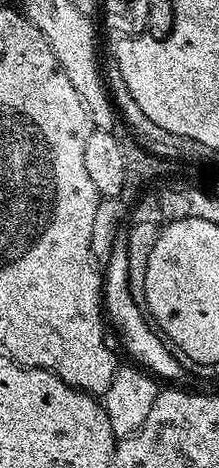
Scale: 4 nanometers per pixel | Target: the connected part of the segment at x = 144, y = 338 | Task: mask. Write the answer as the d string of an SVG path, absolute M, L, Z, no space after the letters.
M128 227L117 230L113 240L113 252L105 261L106 272L103 272L104 317L108 327L113 328L119 338L122 348L132 357L136 365L145 369L148 373L159 377L175 380L182 376L183 368L180 362L171 354L172 349L166 341L154 330L150 321L146 318L142 307L133 301L133 294L129 291L129 260L128 260Z

